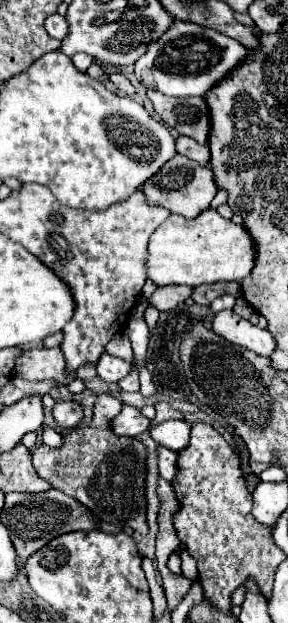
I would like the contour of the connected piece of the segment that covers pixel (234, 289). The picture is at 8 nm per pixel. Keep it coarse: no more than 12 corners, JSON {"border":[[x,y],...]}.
{"border":[[237,282],[203,284],[193,290],[195,304],[211,304],[217,296],[241,296]]}

